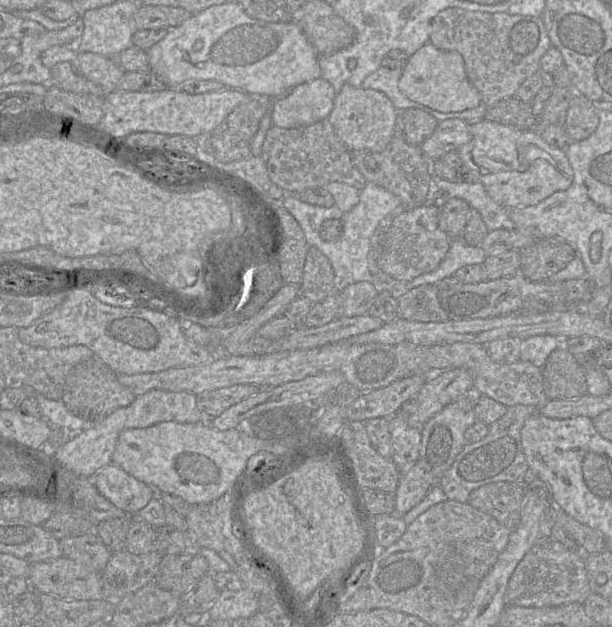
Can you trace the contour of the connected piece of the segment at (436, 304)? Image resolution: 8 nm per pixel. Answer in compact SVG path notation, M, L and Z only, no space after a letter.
M437 285L413 288L398 298L400 317L415 322L446 322L447 313L438 298Z

